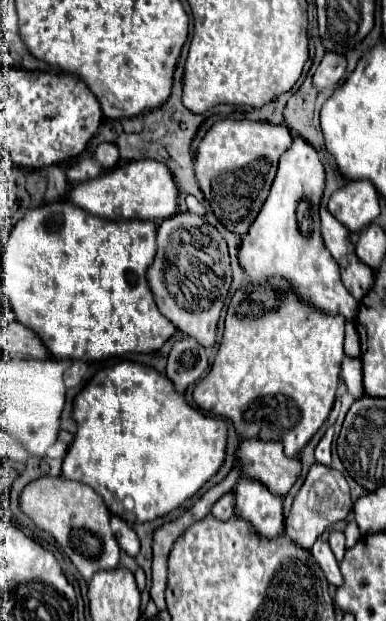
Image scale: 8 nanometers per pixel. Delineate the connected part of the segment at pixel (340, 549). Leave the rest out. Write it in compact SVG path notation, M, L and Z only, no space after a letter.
M333 530L333 532L329 534L329 546L331 546L336 560L341 562L346 552L345 536L343 536L343 532Z

